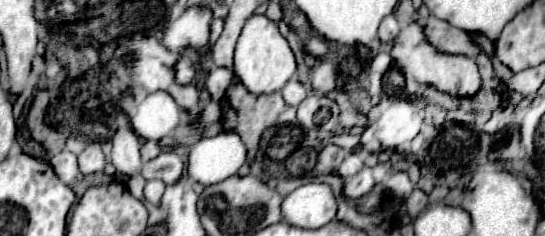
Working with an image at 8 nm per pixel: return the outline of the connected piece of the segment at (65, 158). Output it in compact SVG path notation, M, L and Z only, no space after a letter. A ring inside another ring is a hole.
M62 150L56 156L52 156L50 158L50 166L54 168L56 176L64 184L72 184L78 178L78 174L80 174L80 170L78 170L78 158L70 150Z

